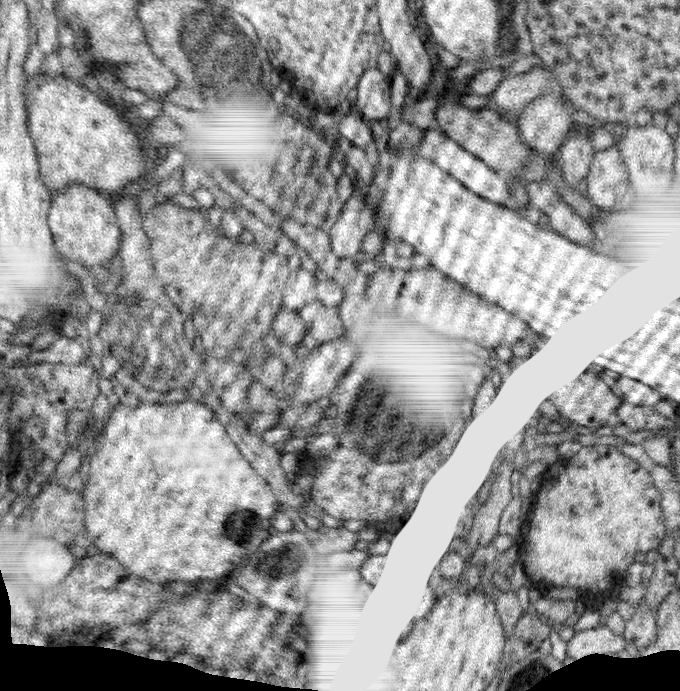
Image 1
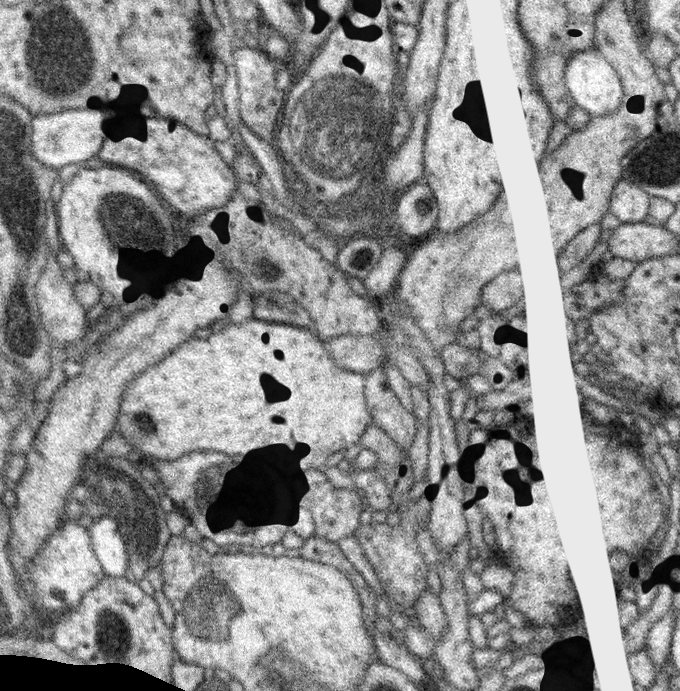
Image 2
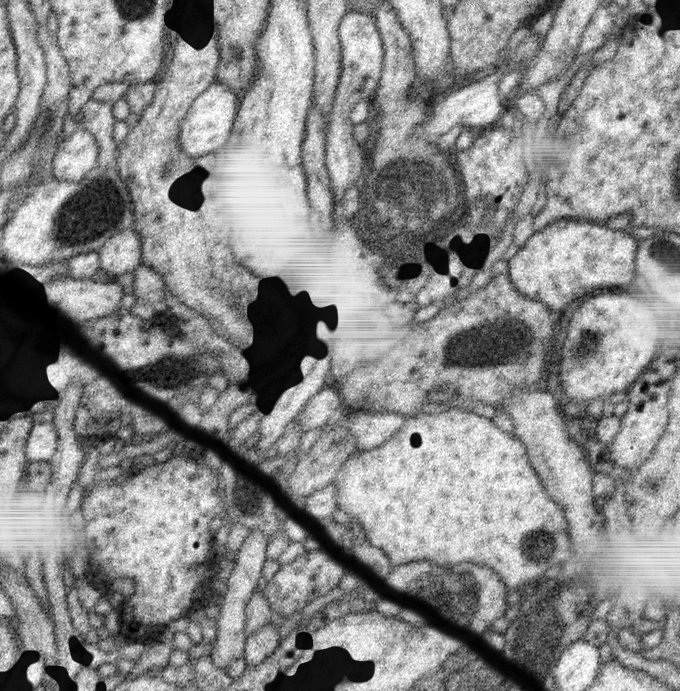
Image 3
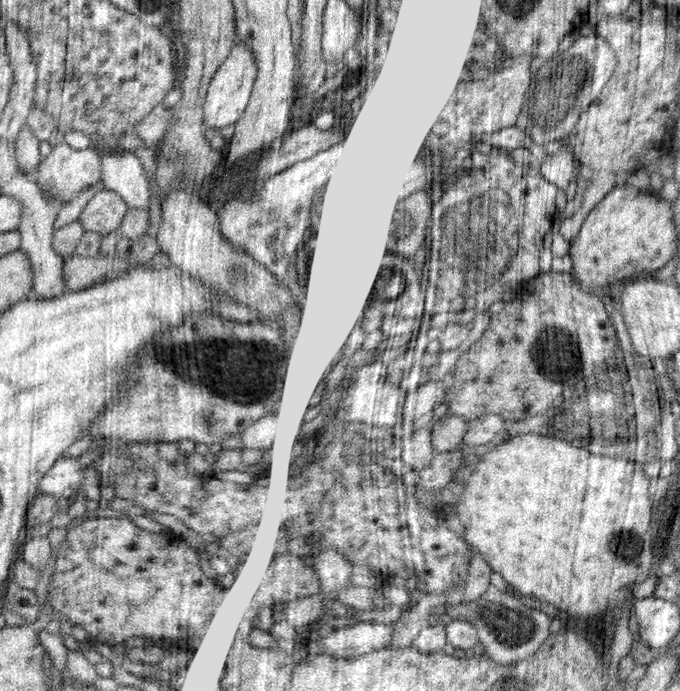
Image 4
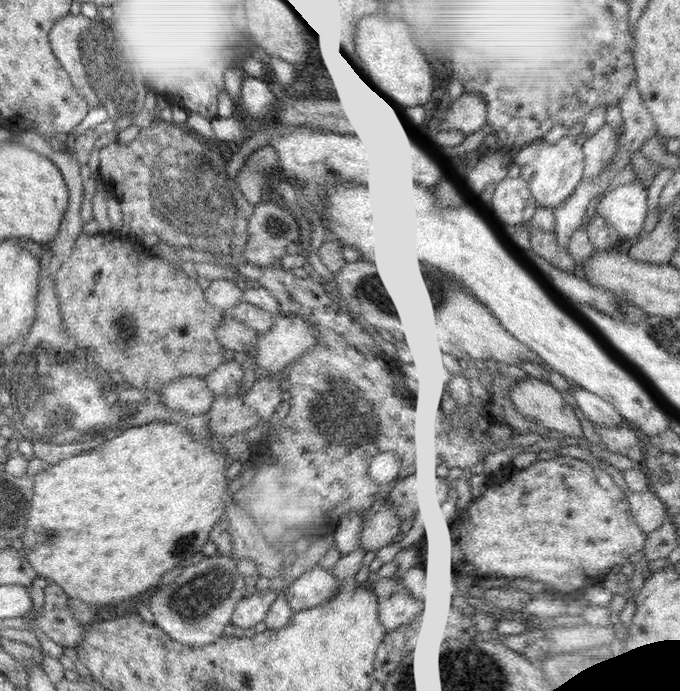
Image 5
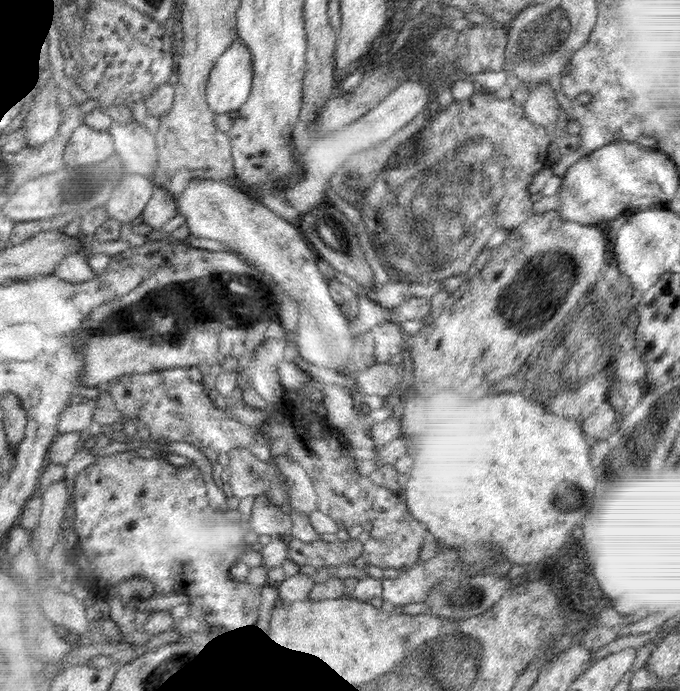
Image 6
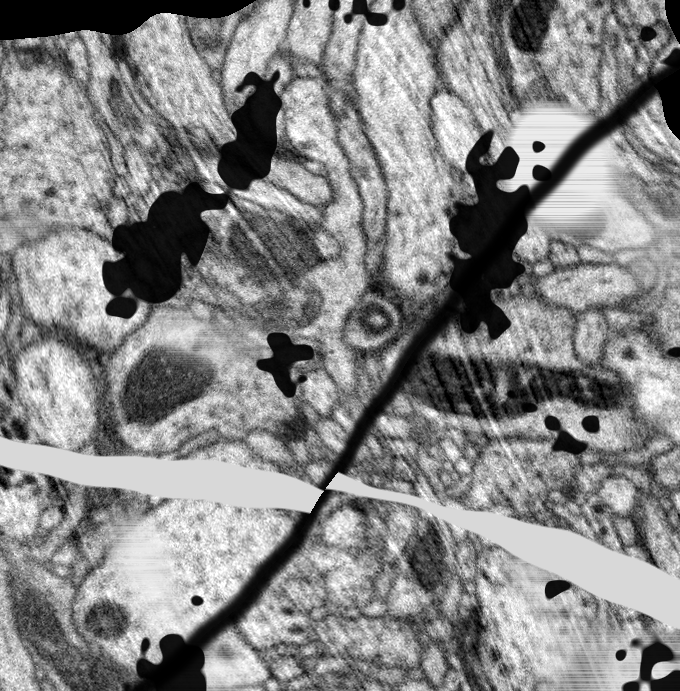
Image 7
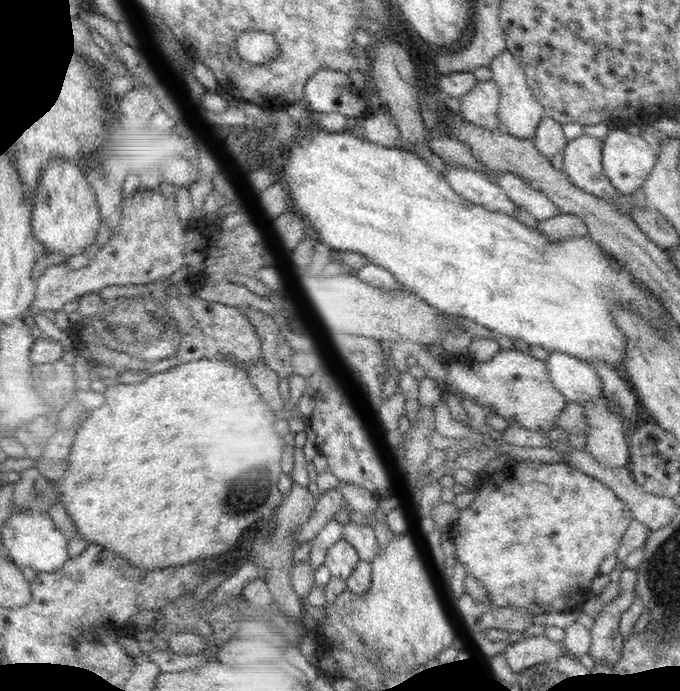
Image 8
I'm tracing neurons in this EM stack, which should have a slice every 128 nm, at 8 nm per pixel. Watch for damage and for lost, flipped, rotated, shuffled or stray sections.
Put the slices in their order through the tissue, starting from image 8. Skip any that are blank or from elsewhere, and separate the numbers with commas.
8, 1, 5, 4, 6, 7, 3, 2

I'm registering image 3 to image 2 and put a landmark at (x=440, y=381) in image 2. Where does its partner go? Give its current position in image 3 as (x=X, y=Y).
(x=255, y=444)

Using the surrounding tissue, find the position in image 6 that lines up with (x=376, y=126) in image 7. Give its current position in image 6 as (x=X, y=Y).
(x=299, y=60)

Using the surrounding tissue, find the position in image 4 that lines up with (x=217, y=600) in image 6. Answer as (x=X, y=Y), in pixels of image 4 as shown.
(x=242, y=683)

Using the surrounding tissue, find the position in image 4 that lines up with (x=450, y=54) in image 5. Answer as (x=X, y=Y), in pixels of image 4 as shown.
(x=188, y=71)

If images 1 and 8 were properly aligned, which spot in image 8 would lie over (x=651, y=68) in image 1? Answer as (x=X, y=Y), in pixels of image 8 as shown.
(x=616, y=78)

